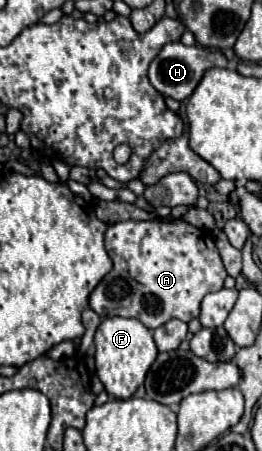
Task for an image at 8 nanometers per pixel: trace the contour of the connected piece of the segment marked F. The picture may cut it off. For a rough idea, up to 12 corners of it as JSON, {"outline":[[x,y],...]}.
{"outline":[[105,318],[95,368],[111,398],[131,398],[157,358],[135,318]]}

